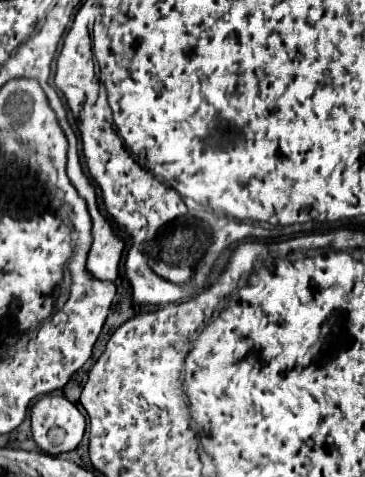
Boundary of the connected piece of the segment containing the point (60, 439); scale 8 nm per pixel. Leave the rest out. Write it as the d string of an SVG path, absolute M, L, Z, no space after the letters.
M43 396L31 408L33 440L51 456L71 452L79 446L85 432L85 418L63 396Z

